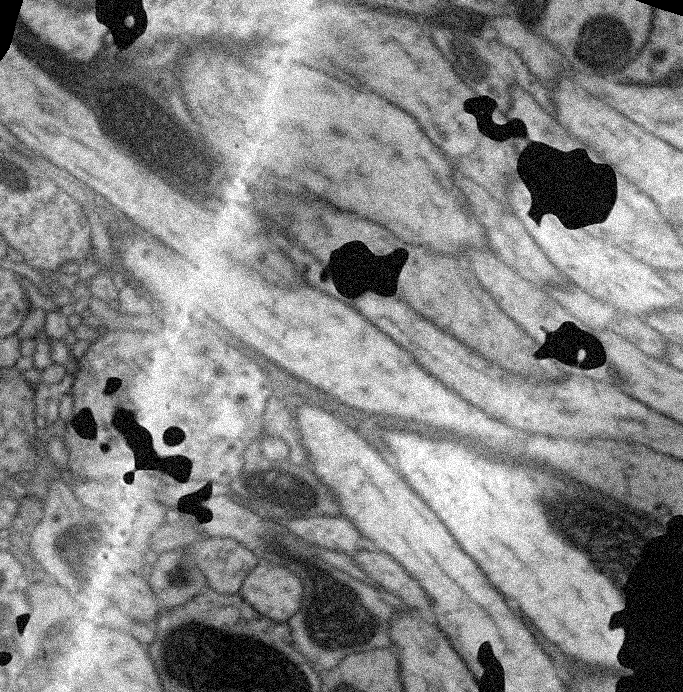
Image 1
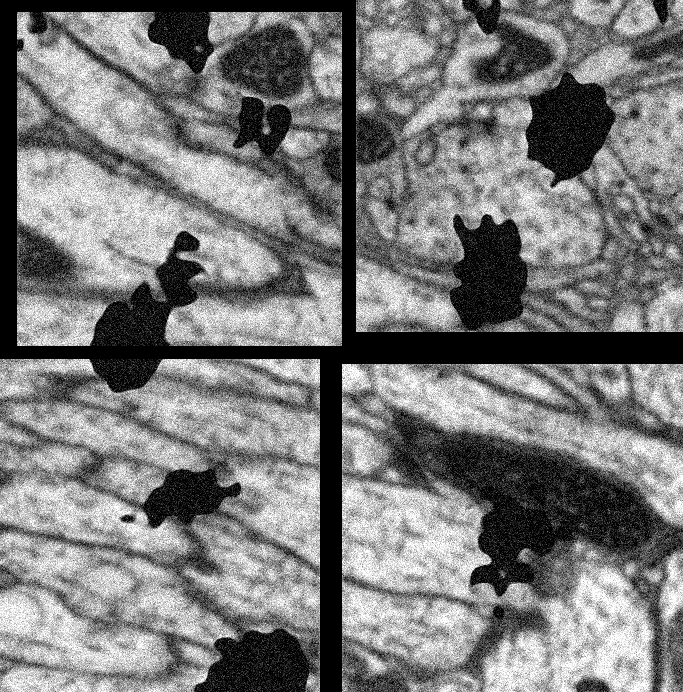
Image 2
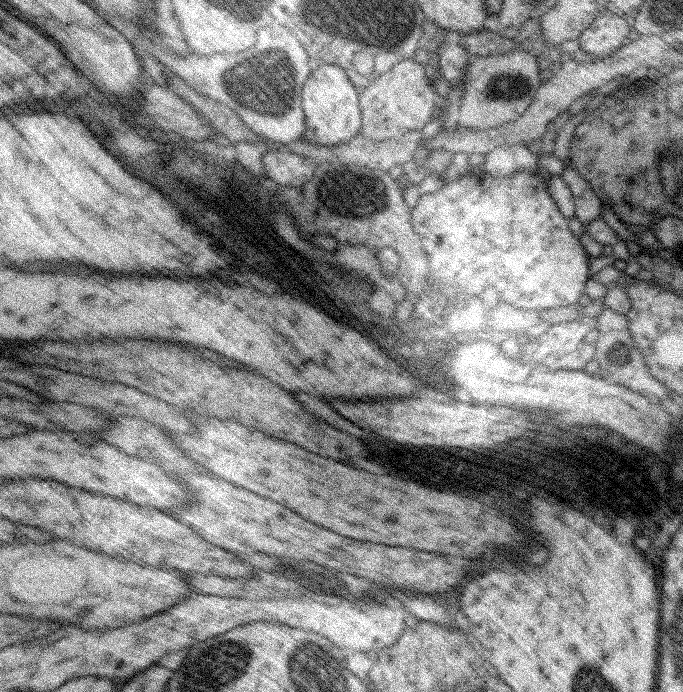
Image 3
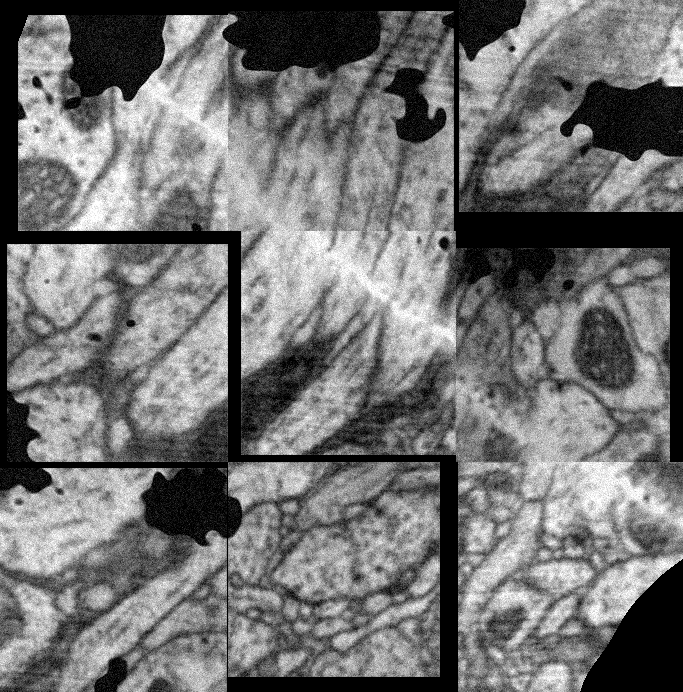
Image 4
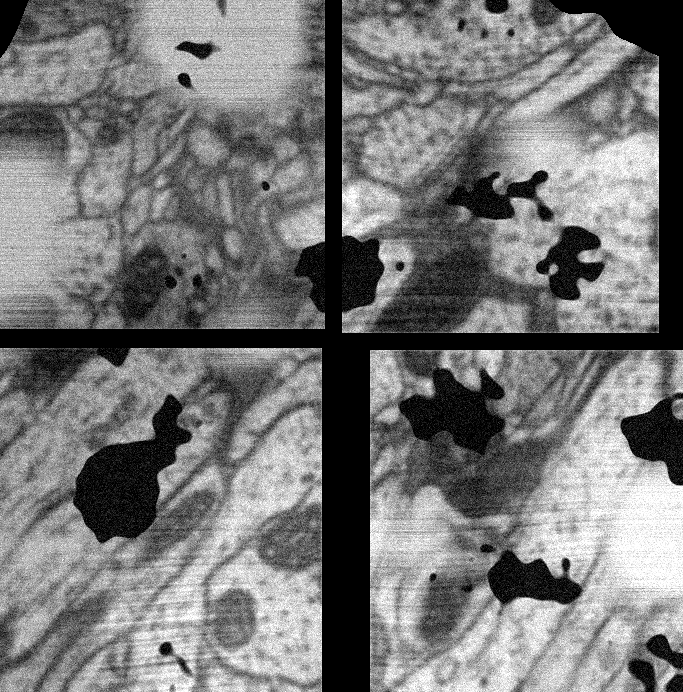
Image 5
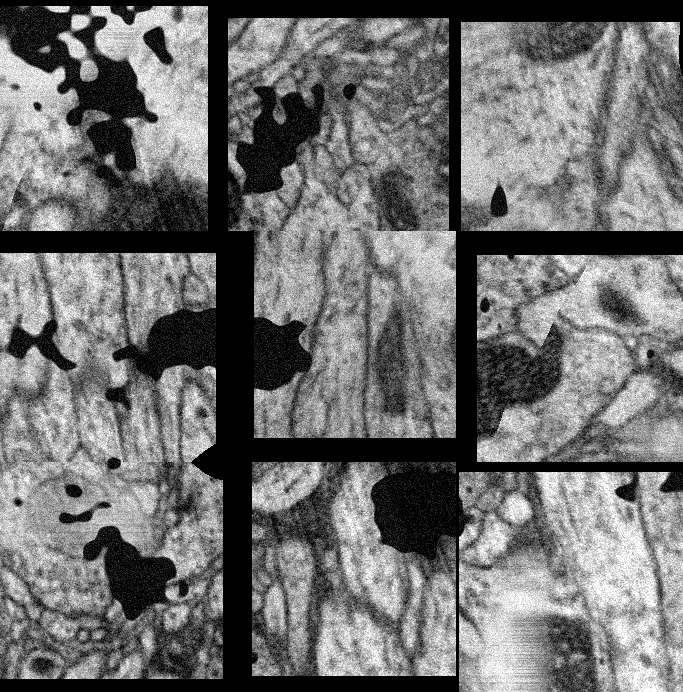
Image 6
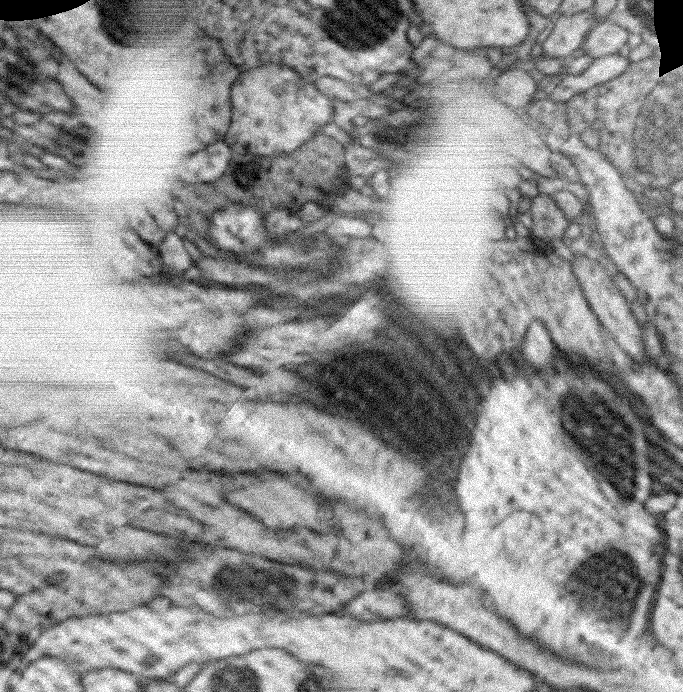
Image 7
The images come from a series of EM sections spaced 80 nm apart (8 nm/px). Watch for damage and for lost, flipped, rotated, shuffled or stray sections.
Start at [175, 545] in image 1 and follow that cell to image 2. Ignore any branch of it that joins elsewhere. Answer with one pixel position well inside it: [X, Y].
[422, 77]

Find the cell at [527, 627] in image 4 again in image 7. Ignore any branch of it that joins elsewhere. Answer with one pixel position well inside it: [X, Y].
[513, 88]

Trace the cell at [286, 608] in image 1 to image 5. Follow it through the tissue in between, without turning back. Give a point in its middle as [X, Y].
[86, 253]

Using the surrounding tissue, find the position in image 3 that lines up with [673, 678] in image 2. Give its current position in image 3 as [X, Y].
[676, 679]

